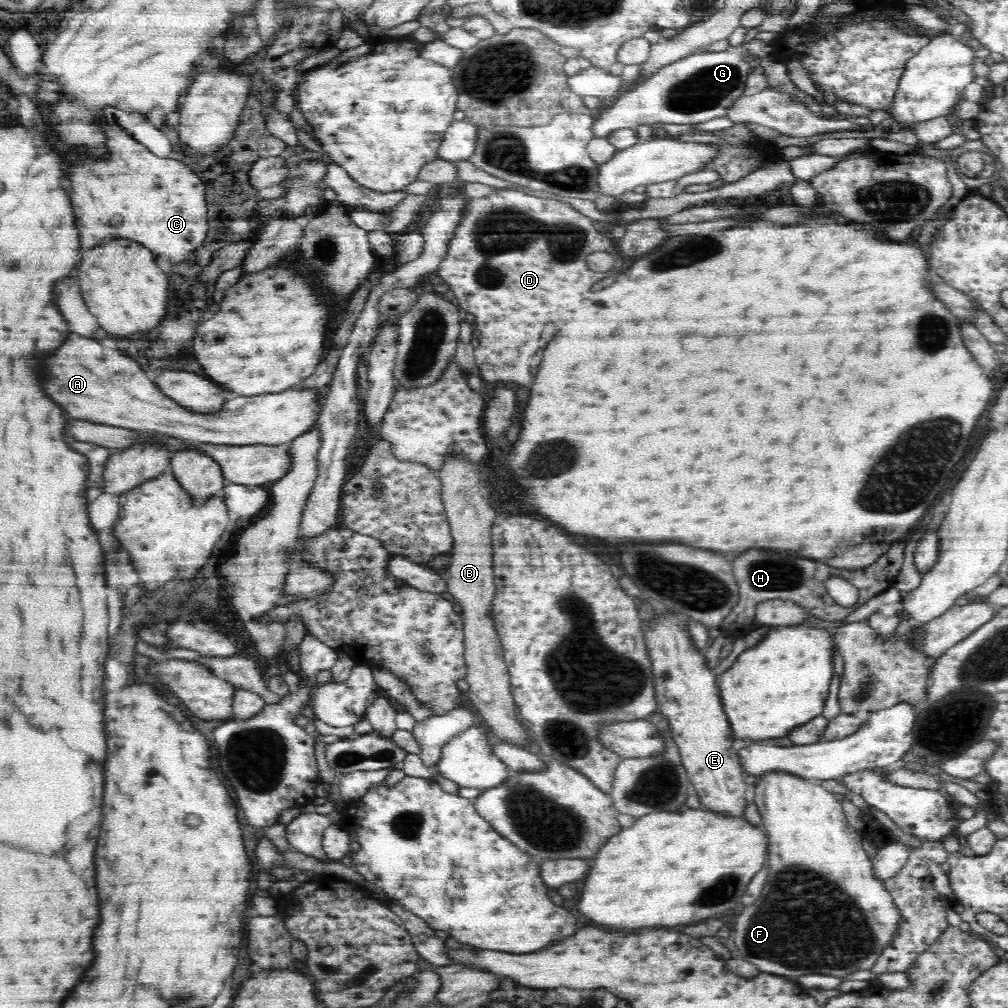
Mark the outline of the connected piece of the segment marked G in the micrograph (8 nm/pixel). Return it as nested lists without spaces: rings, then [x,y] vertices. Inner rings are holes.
[[[754,38],[748,43],[730,46],[722,52],[700,50],[663,66],[633,90],[615,97],[612,107],[600,111],[592,123],[592,133],[594,137],[605,138],[620,128],[636,129],[640,124],[697,125],[718,116],[726,116],[736,99],[743,95],[746,79],[751,73],[745,57],[754,55],[763,59],[770,52],[770,42]]]

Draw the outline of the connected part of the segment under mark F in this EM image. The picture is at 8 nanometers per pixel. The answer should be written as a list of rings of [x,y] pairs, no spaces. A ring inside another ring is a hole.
[[[768,772],[761,776],[761,780],[754,786],[754,796],[752,798],[756,809],[761,816],[762,830],[768,837],[767,864],[769,868],[768,880],[761,895],[756,902],[740,906],[738,910],[738,920],[734,926],[734,946],[740,952],[740,958],[752,962],[754,966],[762,968],[762,972],[770,972],[776,976],[786,977],[787,979],[796,980],[799,976],[806,974],[827,974],[842,978],[858,970],[871,970],[876,964],[876,960],[884,948],[888,948],[896,936],[898,922],[900,922],[900,909],[896,907],[892,895],[884,887],[884,882],[874,877],[872,873],[871,857],[866,854],[862,847],[862,836],[850,826],[846,821],[846,816],[842,810],[841,798],[834,793],[826,791],[820,786],[819,782],[798,778],[787,772]]]

